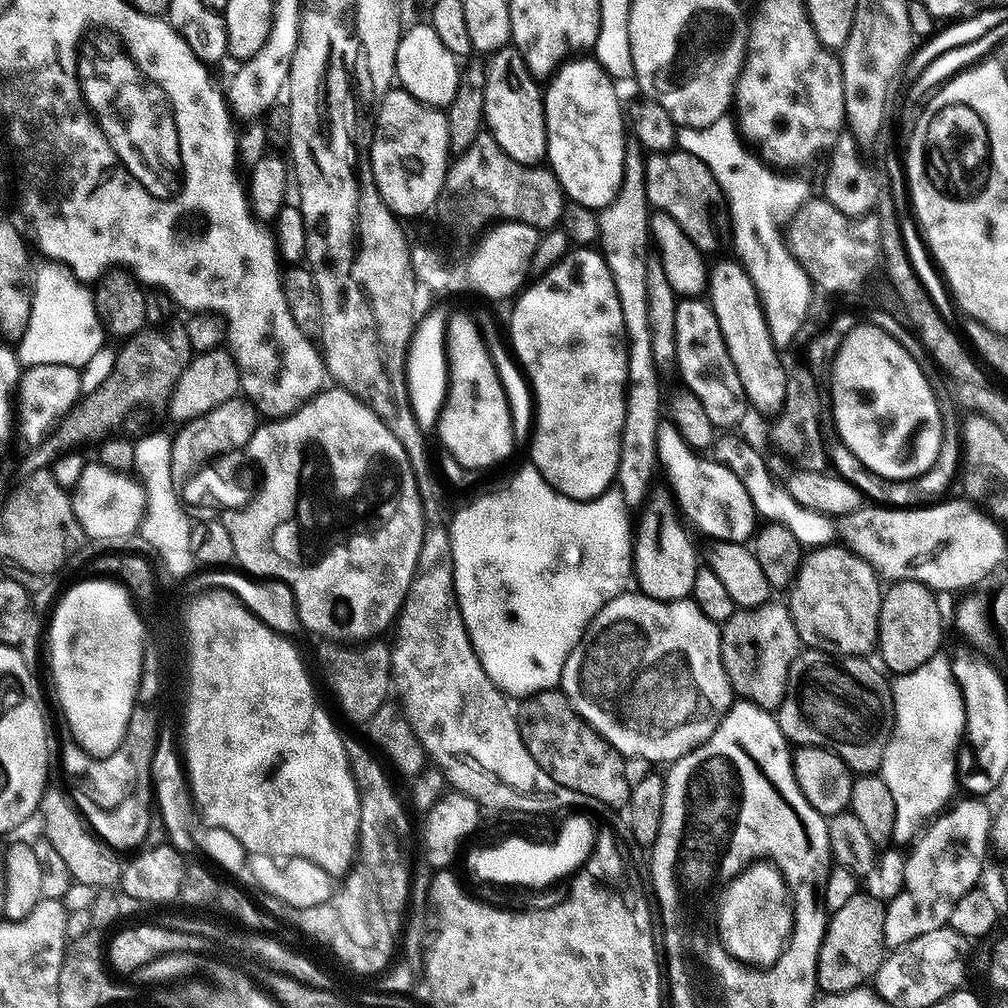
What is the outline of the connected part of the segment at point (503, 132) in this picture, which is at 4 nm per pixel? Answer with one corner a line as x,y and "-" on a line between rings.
509,46
507,48
500,48
497,52
493,52
487,57
486,67
484,70
484,124
486,125
487,131
498,142
498,146
501,150
503,150
510,158
514,158
514,162
540,166
545,163
548,154
548,135
546,134
546,120
544,118
544,93
541,85
538,86
536,84
539,84
537,77
532,75
532,72
526,66
526,62
523,58
520,57
520,52
516,47

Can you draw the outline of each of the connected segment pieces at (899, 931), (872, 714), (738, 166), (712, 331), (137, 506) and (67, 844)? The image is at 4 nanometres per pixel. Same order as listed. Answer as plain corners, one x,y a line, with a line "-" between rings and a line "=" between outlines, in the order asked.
957,799
951,805
950,811
945,810
935,817
911,845
912,852
907,853
905,862
904,888
887,901
884,910
884,943
889,949
903,948
914,938
922,934
930,934
930,930
945,927
958,898
962,898
962,894
966,894
981,883
980,875
984,872
984,861
987,861
990,856
990,850
982,850
982,844
990,844
992,839
994,812
992,808
990,810
984,805
983,799
964,799
968,800
=
816,650
801,651
790,666
788,693
784,695
784,701
778,709
782,734
796,746
813,744
819,748
829,748
844,759
853,773
879,773
896,718
889,677
879,667
876,669
870,664
864,664
868,662
862,662
859,656
812,651
=
731,115
718,118
718,122
705,128
680,128
676,133
676,142
679,151
694,154
694,158
706,162
710,174
714,174
720,193
724,196
730,225
730,242
732,240
736,246
735,255
747,270
754,290
760,296
770,338
776,343
777,349
784,350
784,347
799,334
800,327
808,316
808,307
812,304
812,292
814,293
814,285
812,279
808,277
808,271
792,257
792,249
782,237
782,225
785,220
810,198
807,182
799,180
796,177
799,175
785,174
765,163
740,135
740,129
=
680,298
676,301
674,314
674,330
676,331
676,363
675,371
680,371
683,387
702,402
702,410
714,422
717,429
732,430
736,423
750,412
746,394
742,390
742,378
738,378
738,370
734,370
734,362
730,362
730,354
726,350
726,342
722,338
722,330
718,326
718,318
711,304
704,298
=
99,462
85,463
78,482
70,489
72,513
79,531
88,535
89,541
118,538
123,541
140,527
144,514
145,495
135,475
114,472
114,468
=
55,786
44,789
38,816
44,820
43,837
61,855
68,875
75,883
90,885
97,890
112,888
119,883
120,874
123,871
122,862
118,860
119,855
85,826
83,819
79,816
77,805
68,804
68,796
62,789

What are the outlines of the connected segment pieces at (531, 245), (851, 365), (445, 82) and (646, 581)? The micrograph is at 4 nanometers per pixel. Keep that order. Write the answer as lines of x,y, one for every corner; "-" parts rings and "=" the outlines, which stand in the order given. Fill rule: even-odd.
505,220
491,225
473,243
477,244
473,246
472,253
464,264
464,276
468,279
469,286
488,300
511,301
525,287
529,279
528,267
541,235
541,229
517,220
=
860,322
844,335
842,346
830,369
831,384
831,423
836,425
840,440
854,450
870,471
886,479
908,480
930,470
942,446
942,414
926,374
922,374
918,362
914,362
914,358
902,350
902,346
885,328
876,322
=
431,23
416,24
413,28
403,29
398,50
396,51
396,75
399,87
409,92
418,102
427,104
430,108
447,109
448,103
458,90
461,61
434,34
=
659,488
649,492
638,512
640,520
638,516
634,524
634,543
631,545
634,580
636,584
640,583
638,588
643,595
655,600
687,600
691,597
698,567
696,548
684,529
685,521
674,496
672,501
671,494

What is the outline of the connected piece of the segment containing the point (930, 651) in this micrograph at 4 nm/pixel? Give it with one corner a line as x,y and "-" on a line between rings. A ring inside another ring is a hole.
897,580
891,587
880,598
878,656
884,659
883,667
889,673
899,674
918,670
918,666
922,666
941,651
944,616
940,613
939,602
936,601
937,593
927,585
912,580

